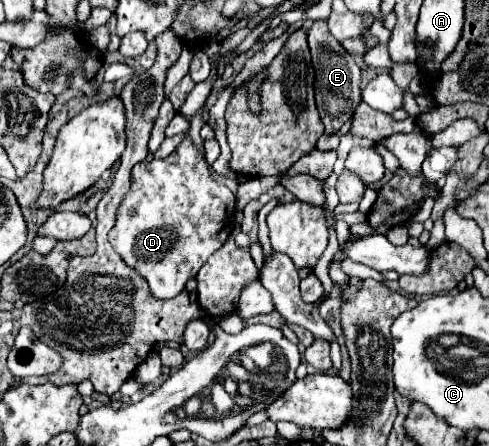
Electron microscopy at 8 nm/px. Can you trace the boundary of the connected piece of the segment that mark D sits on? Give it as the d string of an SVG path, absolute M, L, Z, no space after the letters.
M190 131L184 133L184 141L176 151L164 159L142 161L132 169L132 187L120 205L116 225L110 231L110 243L126 261L128 267L136 269L150 285L152 295L158 299L170 299L178 295L186 281L198 273L198 269L208 261L208 257L224 245L234 229L236 197L234 193L218 183L202 155L202 151L192 143Z

